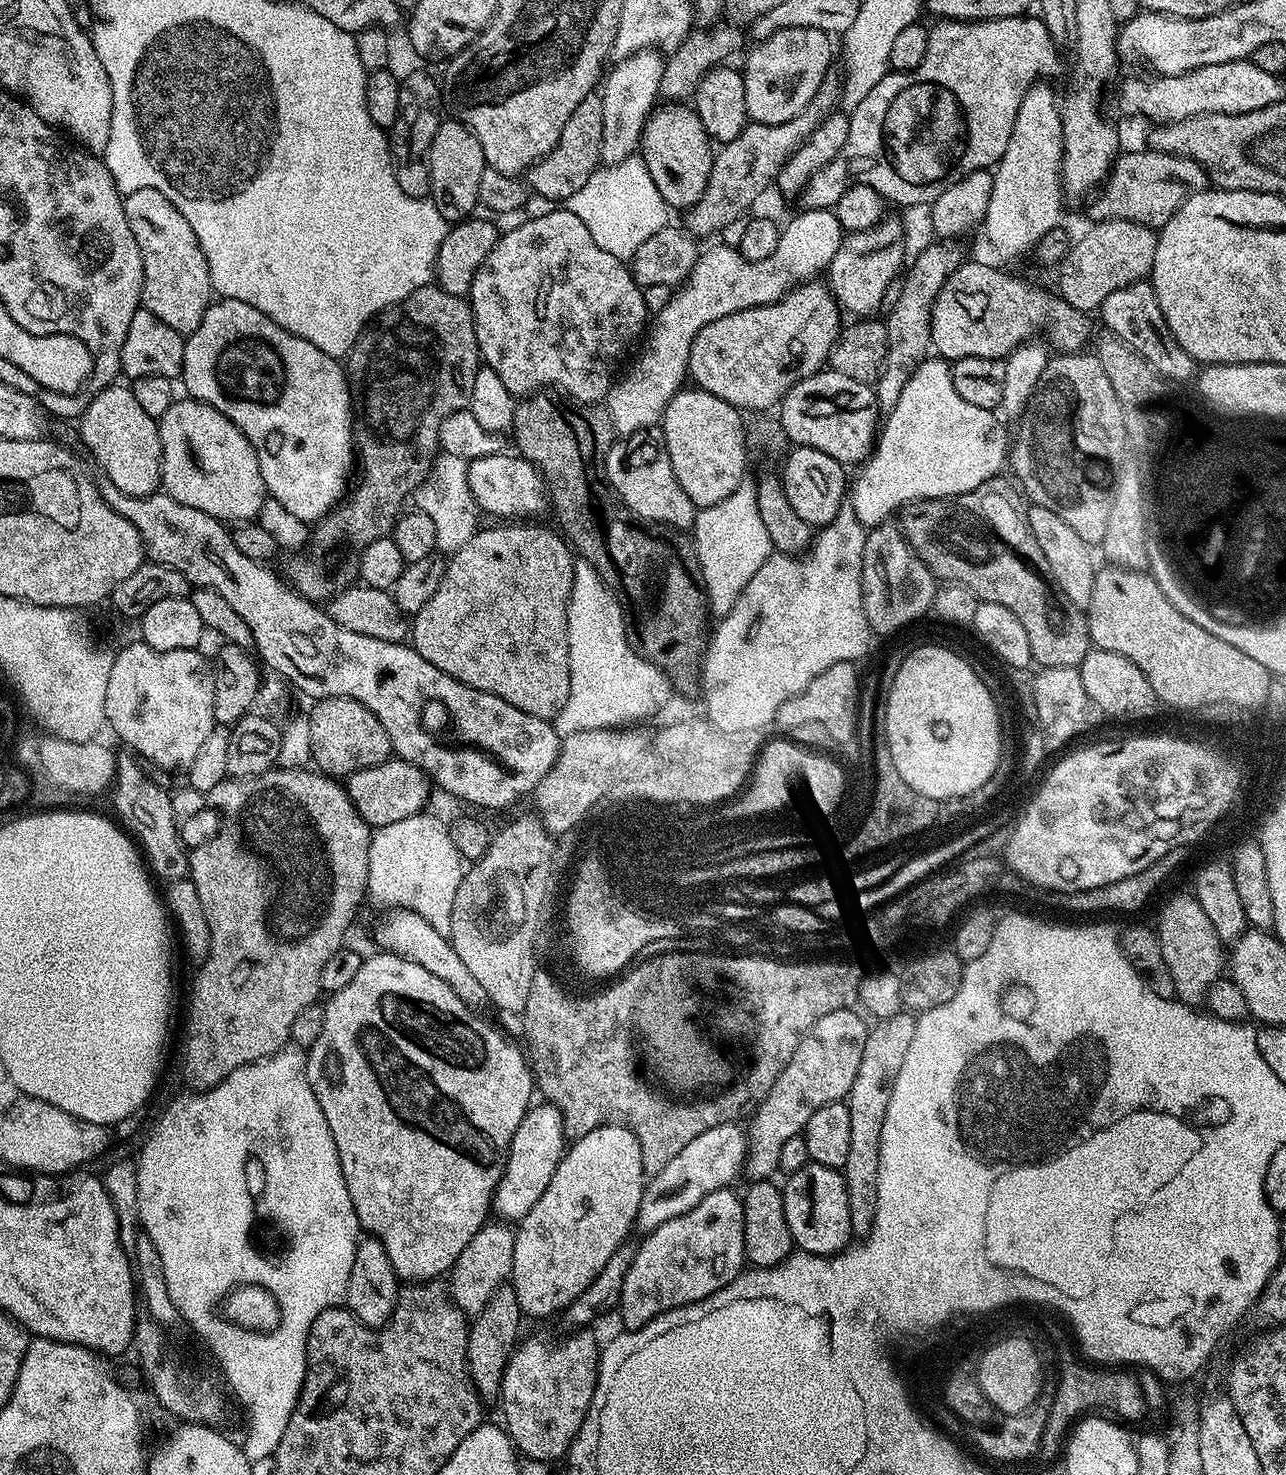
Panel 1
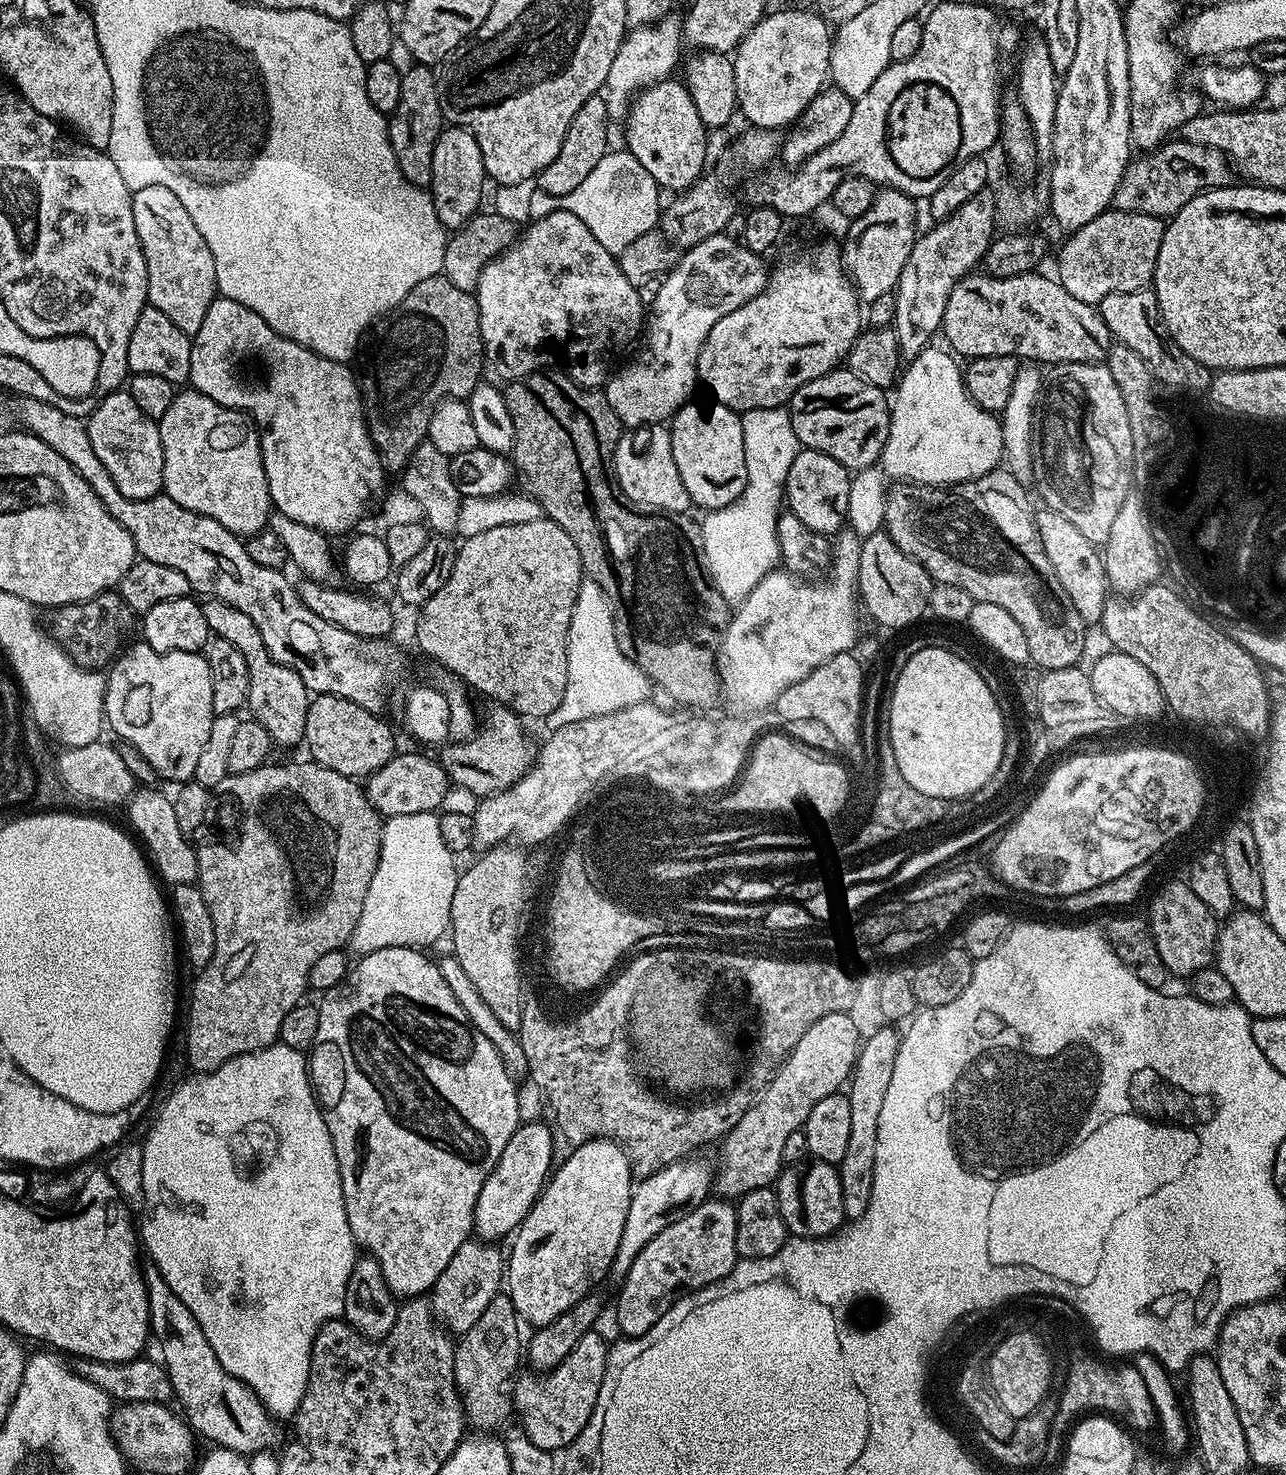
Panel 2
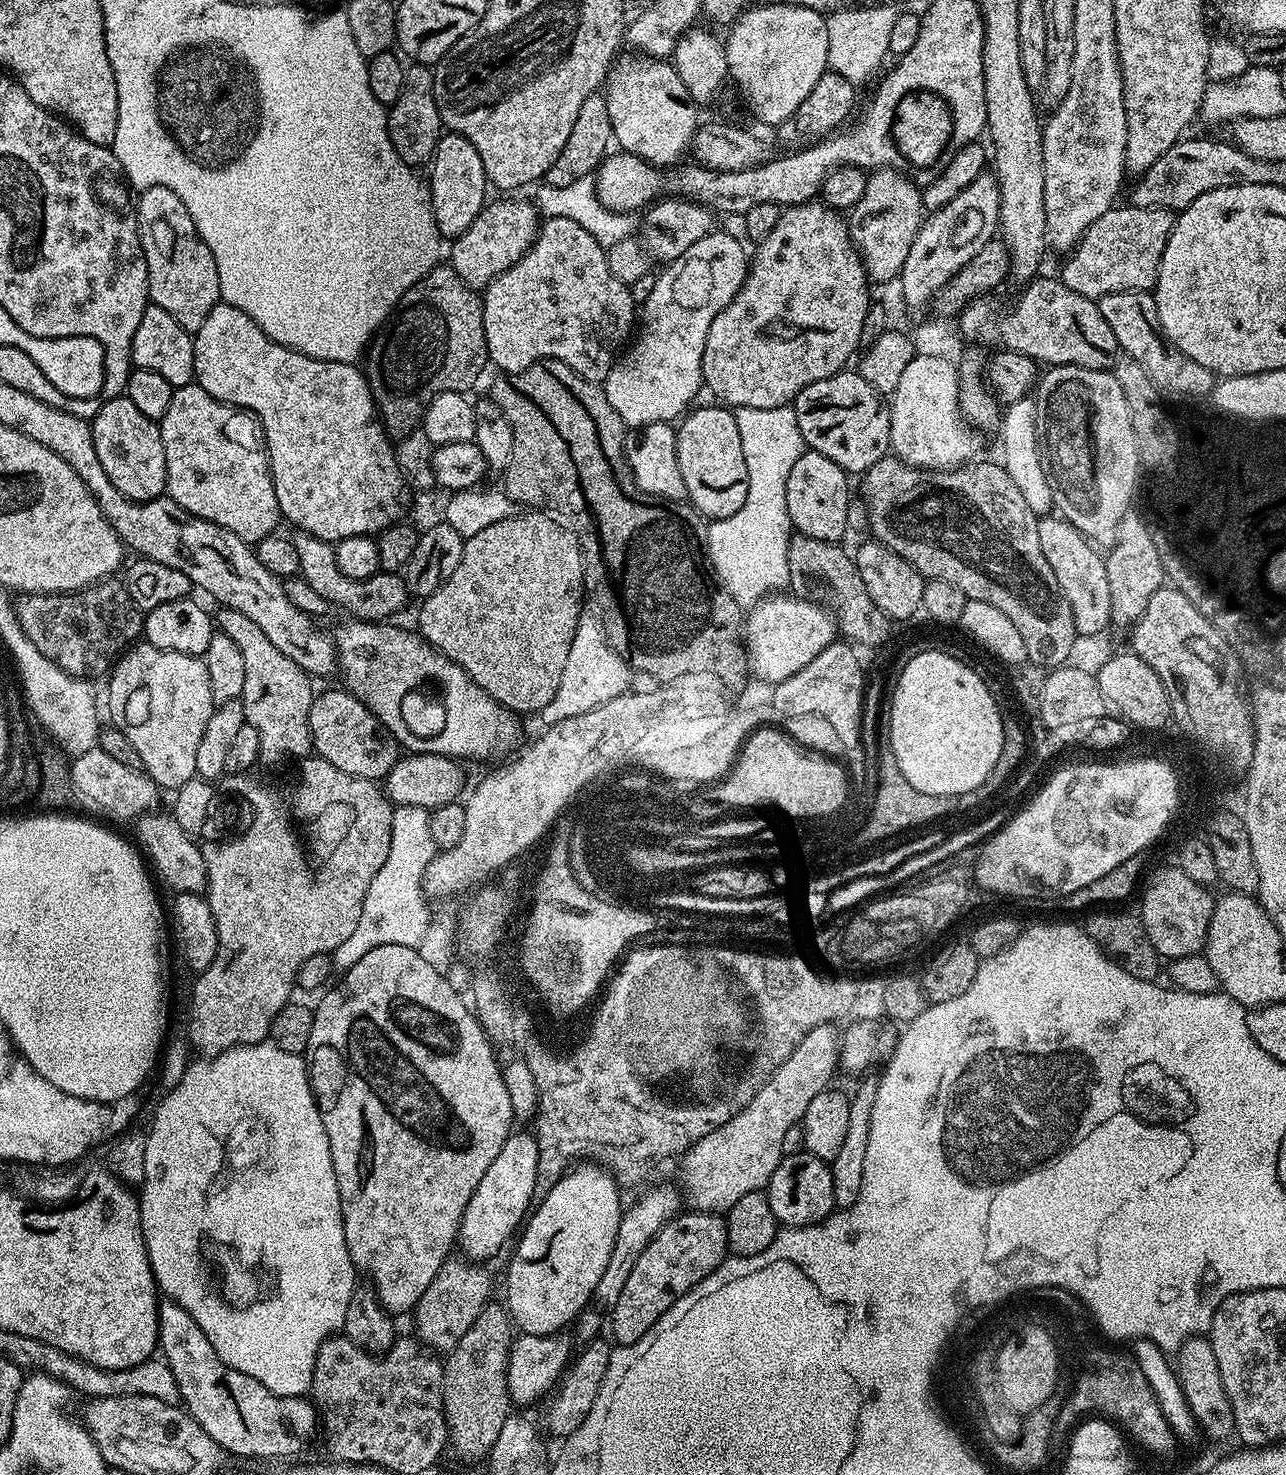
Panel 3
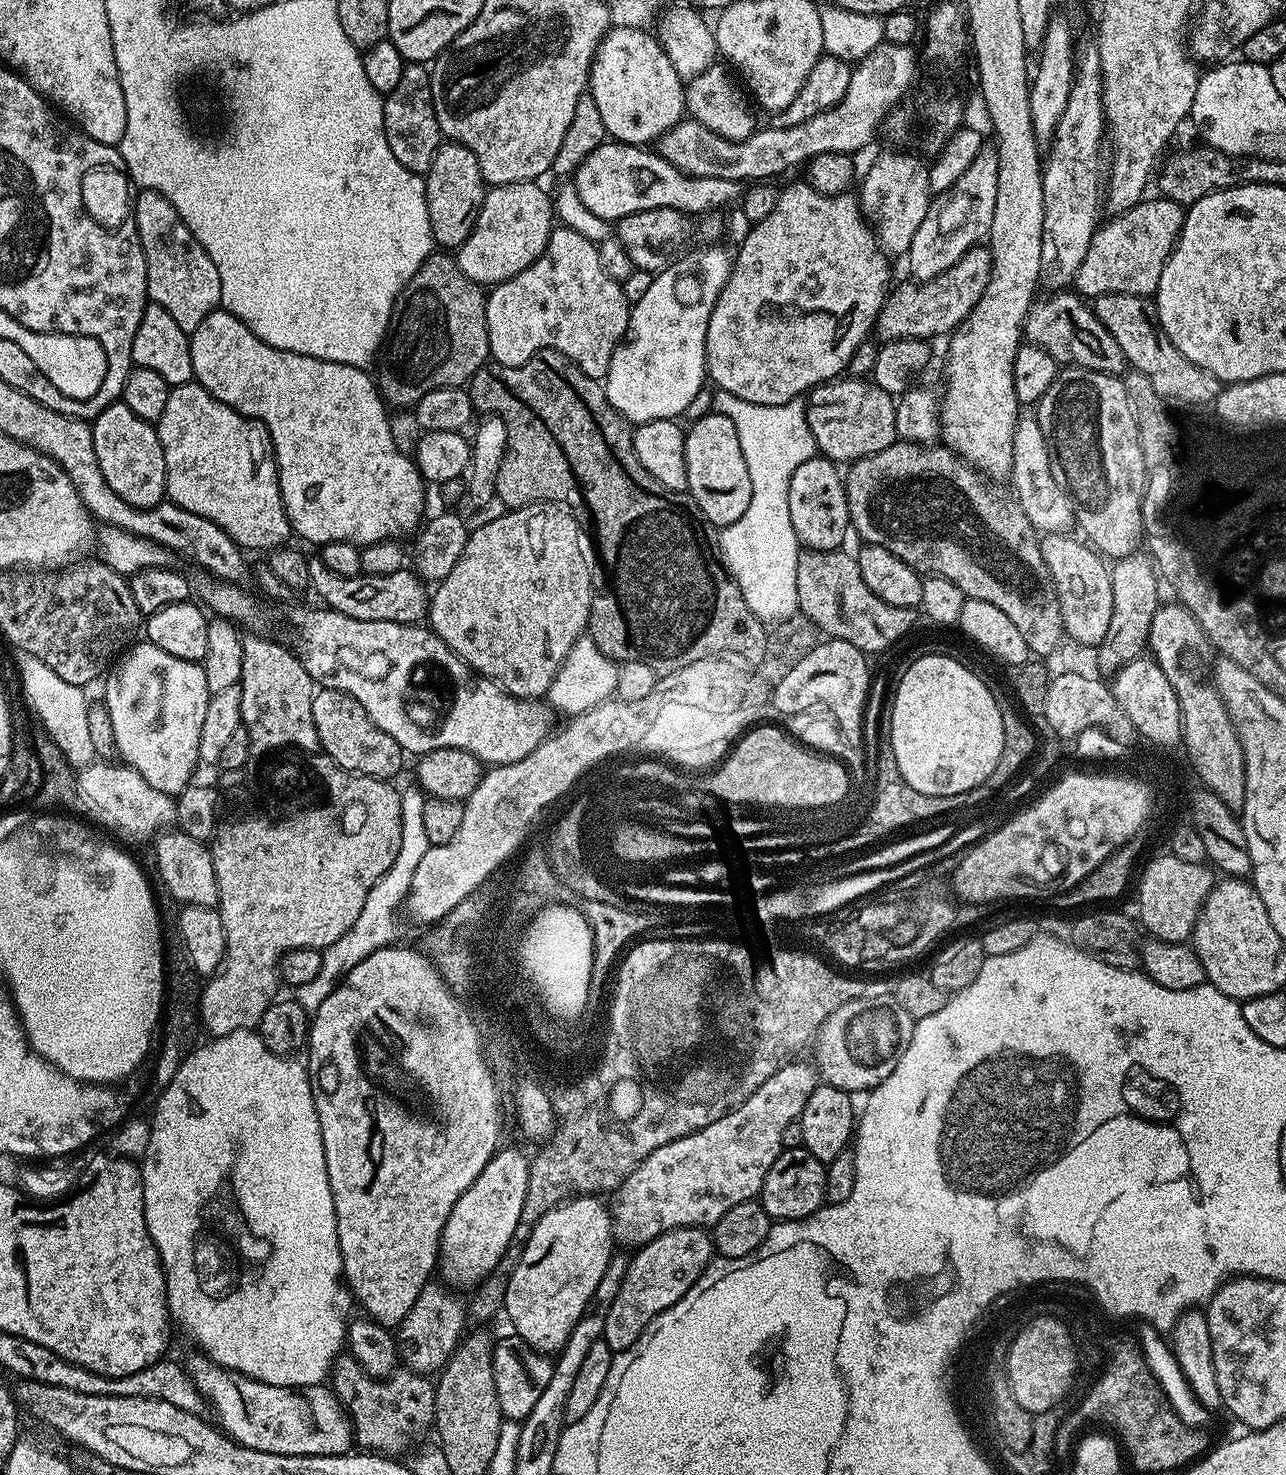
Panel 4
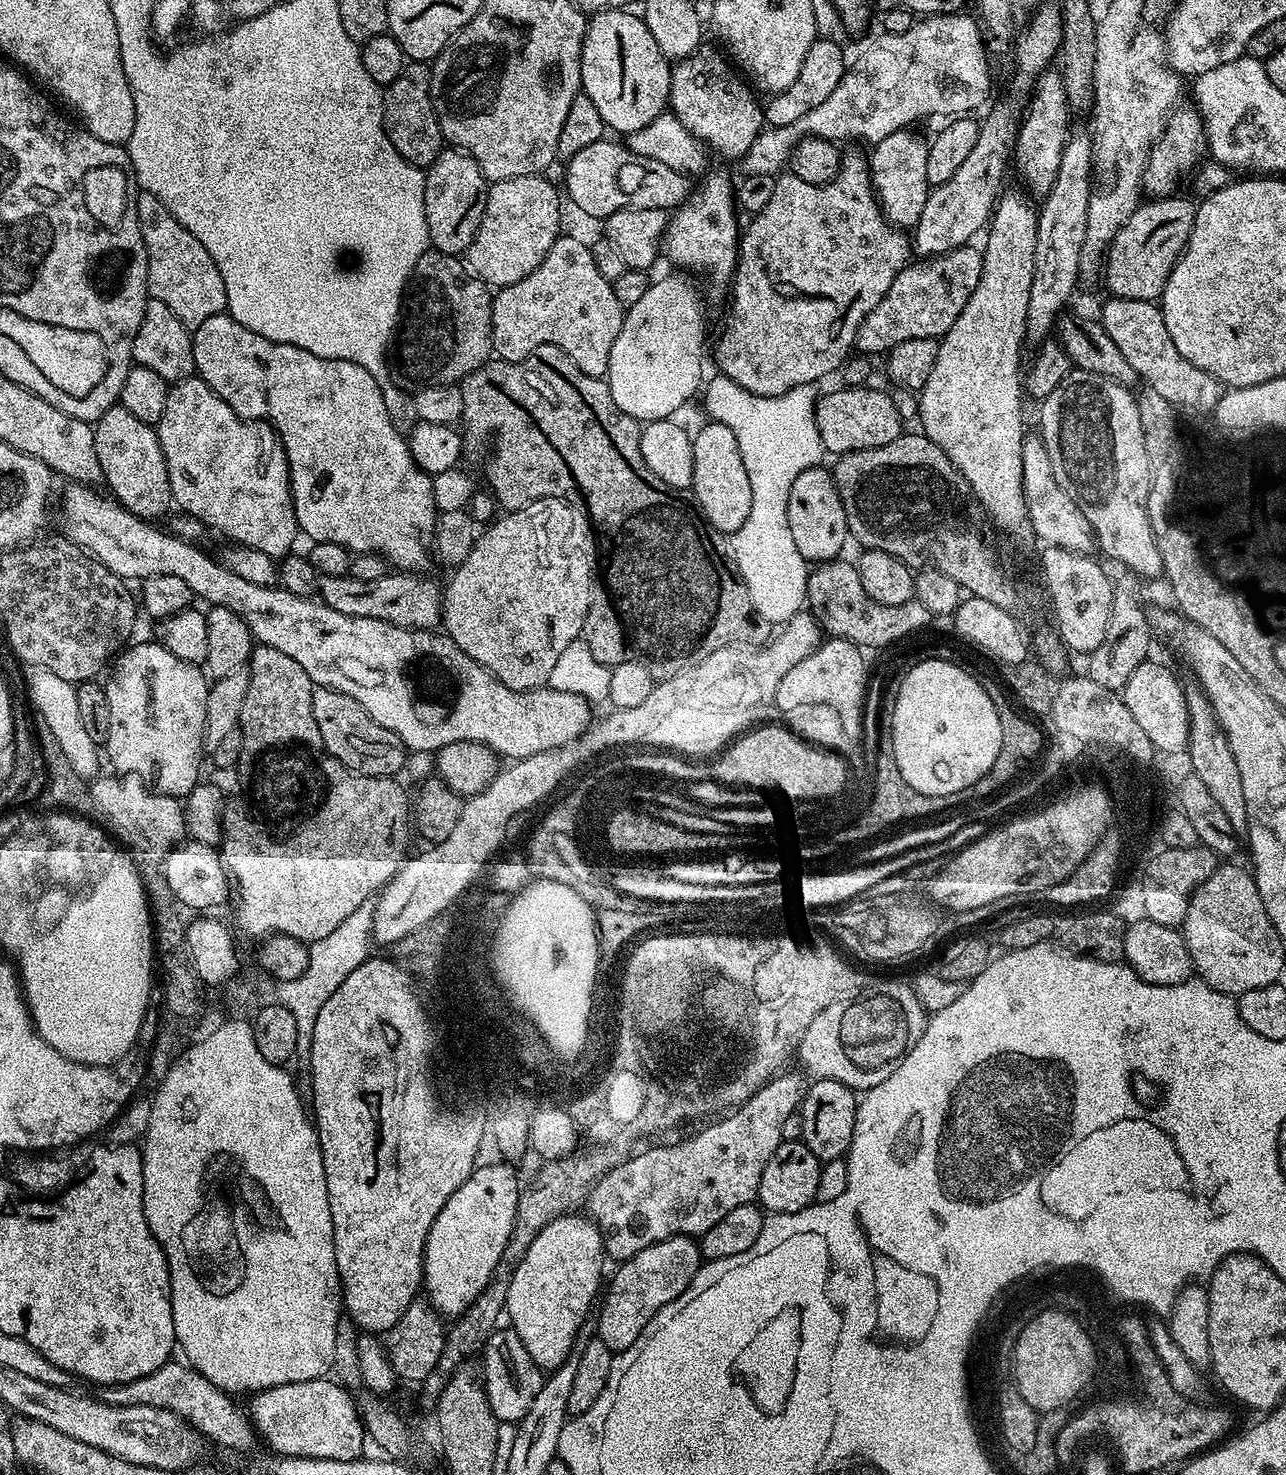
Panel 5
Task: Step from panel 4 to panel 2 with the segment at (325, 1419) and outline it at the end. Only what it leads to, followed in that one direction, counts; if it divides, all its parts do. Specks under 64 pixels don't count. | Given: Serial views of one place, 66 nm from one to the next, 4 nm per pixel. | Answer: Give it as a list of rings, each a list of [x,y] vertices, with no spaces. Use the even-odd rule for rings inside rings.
[[[148,1262],[143,1265],[142,1271],[148,1295],[148,1327],[155,1343],[156,1340],[160,1343],[159,1359],[168,1371],[175,1399],[180,1399],[182,1415],[193,1433],[200,1438],[205,1436],[209,1445],[241,1454],[264,1452],[276,1443],[279,1445],[277,1417],[265,1410],[263,1402],[250,1386],[231,1376],[222,1362],[218,1362],[218,1354],[210,1350],[210,1342],[206,1342],[206,1334],[202,1334],[198,1318],[194,1318],[194,1314],[186,1310],[182,1298],[170,1290],[158,1266]]]

